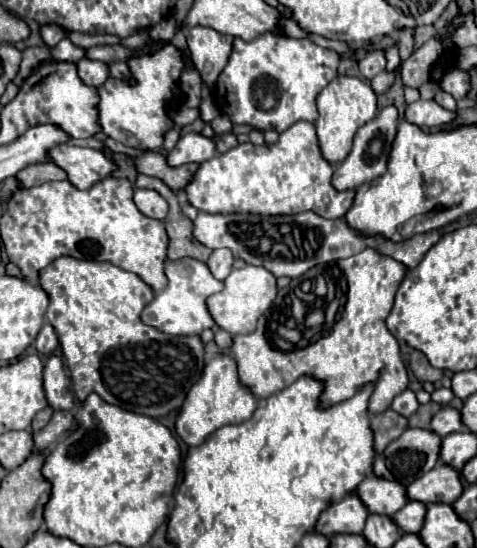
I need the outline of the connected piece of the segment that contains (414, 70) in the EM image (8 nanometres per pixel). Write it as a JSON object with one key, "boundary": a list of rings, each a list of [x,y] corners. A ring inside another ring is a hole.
{"boundary":[[[436,39],[426,41],[420,49],[416,49],[410,59],[402,63],[402,85],[404,87],[420,87],[430,79],[430,69],[436,59],[442,55],[442,45]]]}

